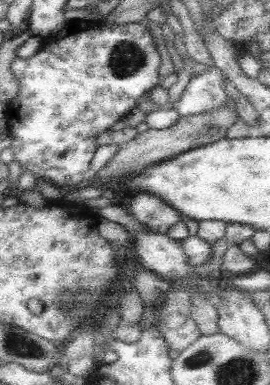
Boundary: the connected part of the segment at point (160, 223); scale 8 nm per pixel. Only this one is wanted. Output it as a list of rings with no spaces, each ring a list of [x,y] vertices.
[[[149,193],[132,194],[127,210],[135,221],[157,234],[165,234],[171,225],[179,221],[179,212],[174,207]]]

